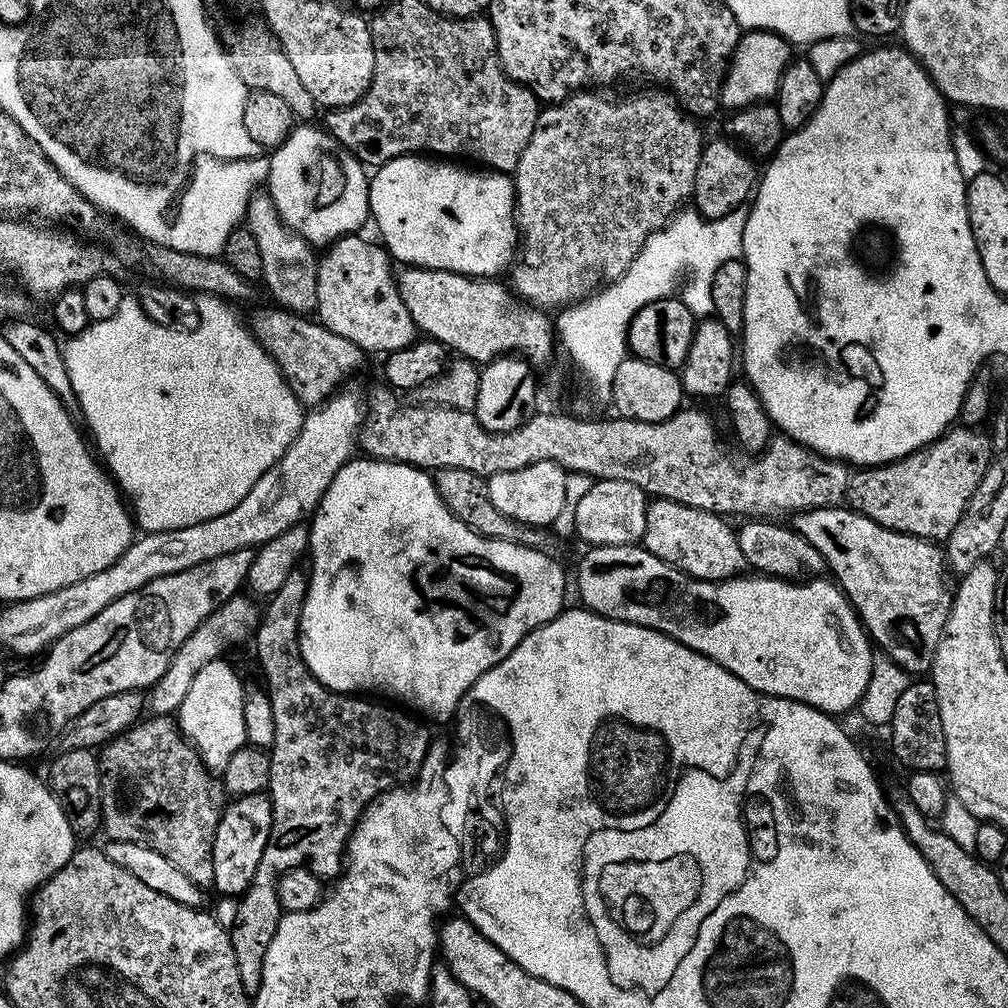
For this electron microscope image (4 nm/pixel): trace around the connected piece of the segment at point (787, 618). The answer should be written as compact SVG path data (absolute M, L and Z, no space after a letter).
M598 544L587 549L588 553L580 560L580 565L576 568L576 580L574 576L574 592L580 595L579 603L583 605L585 609L589 612L596 612L600 616L605 616L611 620L621 620L627 624L637 624L638 626L646 626L647 628L653 628L658 630L662 634L666 634L670 638L674 638L678 642L682 642L690 650L695 652L700 652L706 658L710 658L714 662L718 662L726 670L730 670L730 674L737 676L742 682L746 682L746 686L750 686L755 692L761 692L767 696L781 696L787 700L796 700L799 704L808 704L812 708L819 708L820 711L826 712L829 714L837 714L836 712L848 712L857 707L861 698L863 698L863 692L867 689L867 682L869 672L872 668L873 657L868 656L868 648L870 649L870 637L867 632L864 630L864 625L860 622L860 617L856 615L855 608L852 607L848 602L848 597L840 591L839 587L831 579L828 578L809 578L803 582L793 582L791 580L780 580L777 576L766 576L763 574L741 574L739 576L733 576L730 580L695 580L692 576L687 576L686 573L680 572L674 566L670 566L666 562L662 562L662 558L658 558L654 554L650 554L648 549L643 546L637 546L636 544Z

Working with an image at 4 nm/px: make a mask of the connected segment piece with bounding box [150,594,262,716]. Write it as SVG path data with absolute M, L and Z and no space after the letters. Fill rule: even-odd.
M248 594L231 596L224 604L217 604L216 608L206 619L178 646L170 666L162 674L160 681L150 689L150 708L158 716L168 716L175 713L180 707L182 698L186 698L186 690L190 690L190 682L194 682L194 674L206 666L206 662L214 662L225 655L224 647L228 643L240 644L244 639L251 637L256 631L262 615L261 609L256 609L257 601ZM246 595L246 596L244 596ZM152 695L152 696L151 696Z

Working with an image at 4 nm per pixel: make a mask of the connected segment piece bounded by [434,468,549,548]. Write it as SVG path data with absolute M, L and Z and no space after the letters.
M437 468L434 479L442 502L467 528L474 530L479 536L489 536L491 540L512 540L516 544L525 544L531 548L544 548L547 545L549 533L543 527L519 524L517 520L511 520L506 514L502 514L502 510L498 510L494 502L490 502L490 490L485 477L470 474L470 470Z

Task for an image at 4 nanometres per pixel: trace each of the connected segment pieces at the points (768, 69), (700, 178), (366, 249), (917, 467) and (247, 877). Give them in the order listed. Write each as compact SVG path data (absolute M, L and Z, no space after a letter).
M759 30L745 31L734 50L731 62L728 63L728 72L724 75L720 87L720 108L735 110L771 101L776 95L784 69L790 63L788 51L790 51L788 41L778 34Z
M709 139L705 143L698 158L698 174L694 174L691 203L706 220L722 220L731 217L735 208L743 209L758 184L758 168L756 172L755 166L752 165L753 157L741 145L731 139L723 139Z
M341 236L327 245L325 256L319 257L315 315L319 323L334 330L334 334L342 334L342 338L350 338L365 353L389 354L408 348L418 340L418 329L400 297L390 257L379 243L371 244L362 237Z
M953 426L934 442L922 445L910 455L903 456L901 460L864 466L853 471L848 478L847 507L870 518L870 522L878 522L878 526L886 526L895 532L933 542L947 541L954 526L958 526L958 518L962 518L970 498L974 498L974 490L978 490L978 482L982 482L988 465L994 459L991 435L987 431L980 431L979 427Z
M267 791L237 796L220 813L220 821L212 843L212 884L222 895L233 898L244 895L258 870L258 862L262 862L262 850L266 850L271 829L272 798Z

